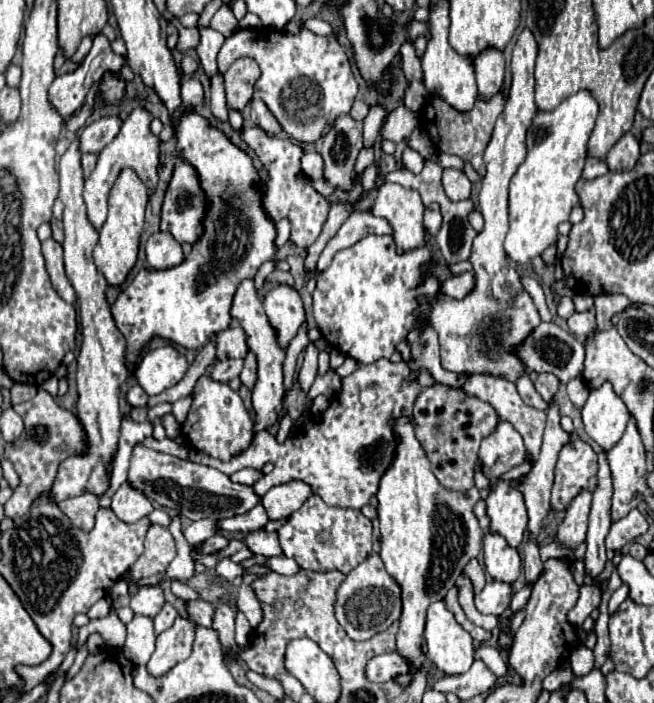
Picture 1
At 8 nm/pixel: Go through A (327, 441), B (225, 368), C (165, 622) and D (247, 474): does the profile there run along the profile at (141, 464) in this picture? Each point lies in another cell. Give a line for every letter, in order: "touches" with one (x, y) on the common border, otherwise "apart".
A: touches (208, 465)
B: apart
C: apart
D: touches (237, 482)

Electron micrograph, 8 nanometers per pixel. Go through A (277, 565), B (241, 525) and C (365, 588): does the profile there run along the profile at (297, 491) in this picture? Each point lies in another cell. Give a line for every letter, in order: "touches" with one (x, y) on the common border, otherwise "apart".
A: apart
B: touches (268, 513)
C: apart

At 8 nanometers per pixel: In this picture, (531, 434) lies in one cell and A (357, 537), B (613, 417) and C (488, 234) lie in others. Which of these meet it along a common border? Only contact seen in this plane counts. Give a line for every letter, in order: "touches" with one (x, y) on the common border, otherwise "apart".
A: apart
B: apart
C: touches (494, 373)

